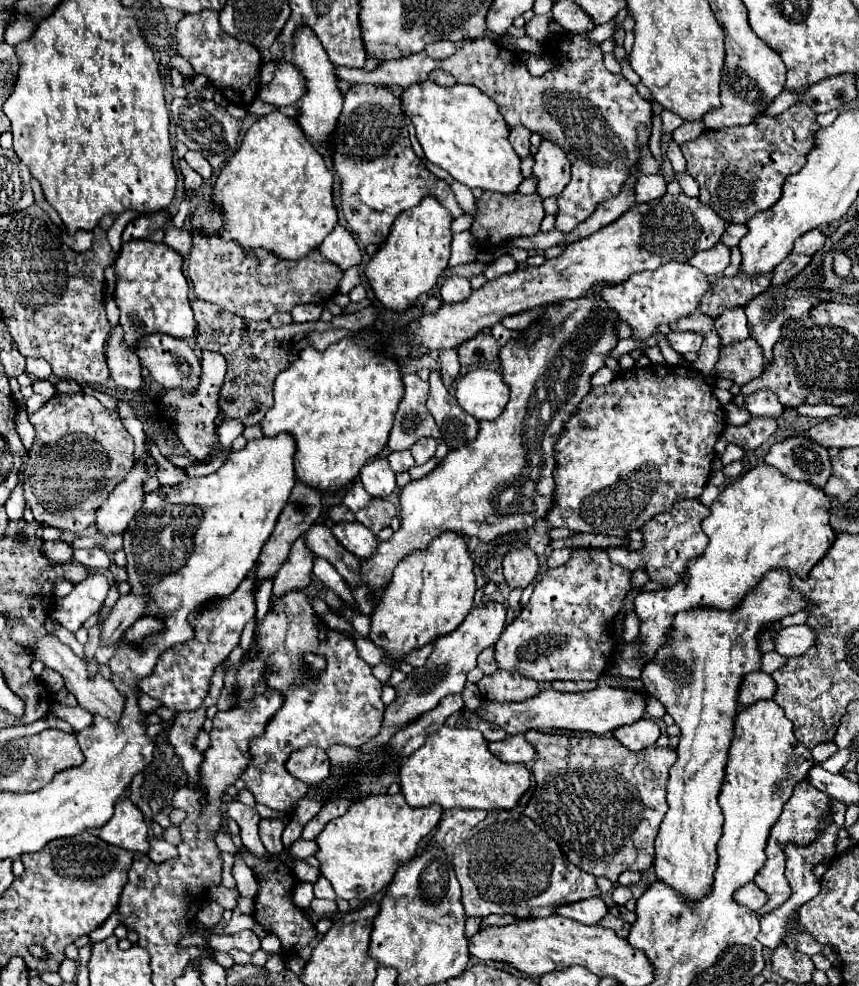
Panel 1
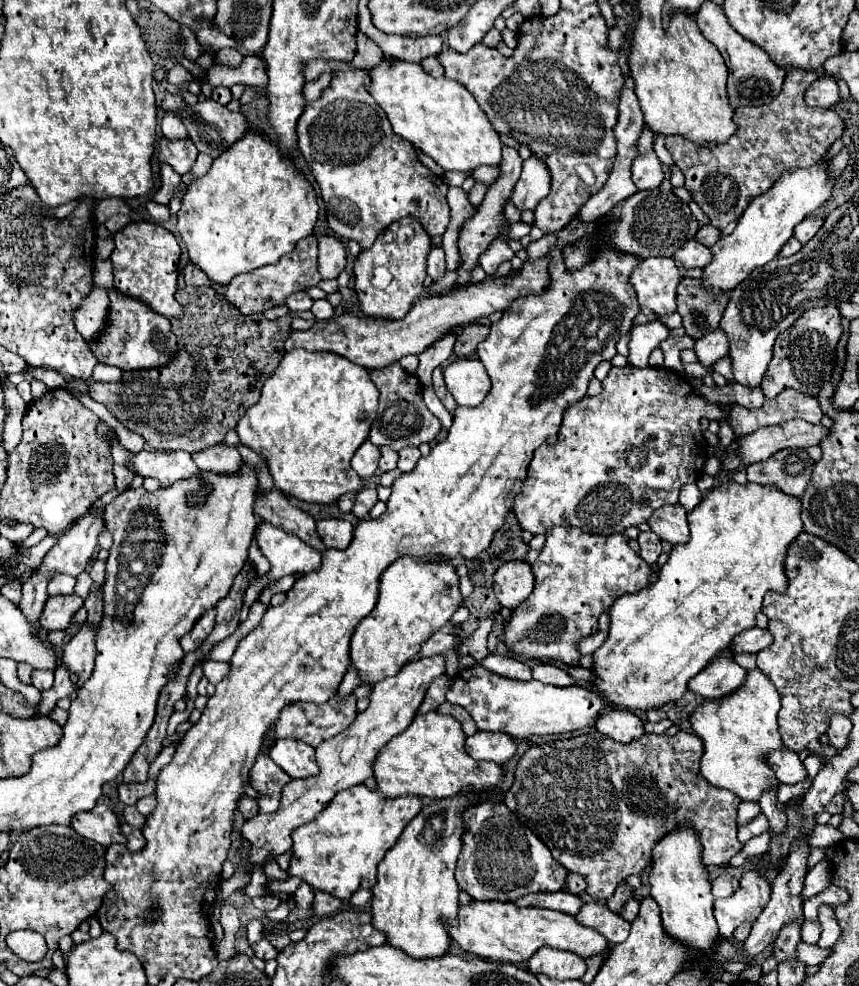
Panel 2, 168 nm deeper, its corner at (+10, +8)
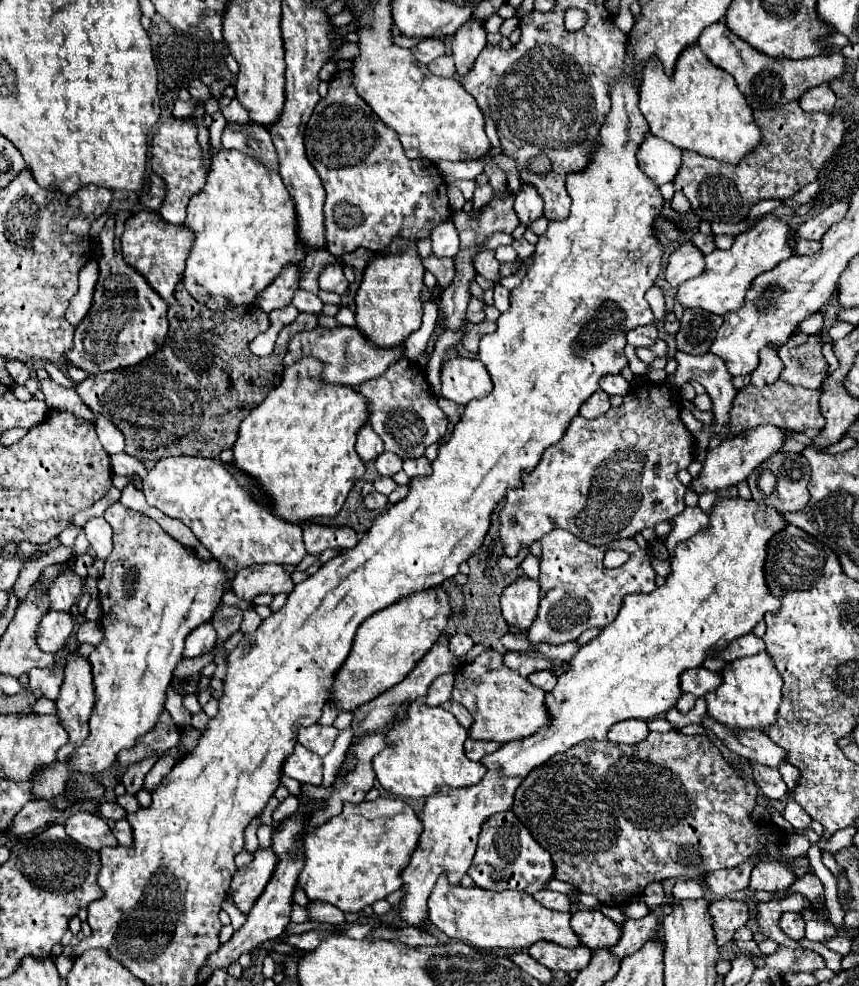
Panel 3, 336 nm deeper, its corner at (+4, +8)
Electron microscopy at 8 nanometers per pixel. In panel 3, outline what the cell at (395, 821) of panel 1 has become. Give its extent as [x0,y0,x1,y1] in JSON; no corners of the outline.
[298,799,422,913]

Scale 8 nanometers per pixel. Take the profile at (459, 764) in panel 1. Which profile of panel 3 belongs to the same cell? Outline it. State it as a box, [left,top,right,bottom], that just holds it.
[372,701,486,797]

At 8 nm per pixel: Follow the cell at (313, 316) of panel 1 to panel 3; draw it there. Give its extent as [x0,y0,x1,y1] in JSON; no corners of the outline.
[292,289,324,315]

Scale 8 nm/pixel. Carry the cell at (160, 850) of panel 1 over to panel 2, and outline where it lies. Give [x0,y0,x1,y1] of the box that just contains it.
[122,821,146,851]

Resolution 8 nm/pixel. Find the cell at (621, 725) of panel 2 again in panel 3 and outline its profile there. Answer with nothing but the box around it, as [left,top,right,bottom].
[606,719,648,743]

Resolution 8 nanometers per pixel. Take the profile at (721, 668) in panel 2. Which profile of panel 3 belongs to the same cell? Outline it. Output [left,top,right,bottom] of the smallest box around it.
[680,667,720,697]

